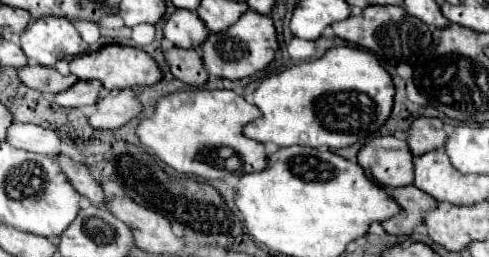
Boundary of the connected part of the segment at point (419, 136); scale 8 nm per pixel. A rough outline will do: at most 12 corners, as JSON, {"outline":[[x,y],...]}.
{"outline":[[417,118],[407,144],[413,156],[443,148],[445,122]]}

